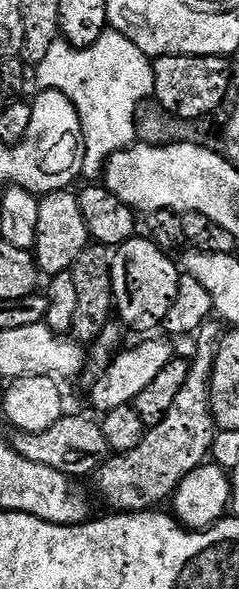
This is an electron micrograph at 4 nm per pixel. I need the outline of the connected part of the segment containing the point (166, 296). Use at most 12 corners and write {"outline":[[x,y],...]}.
{"outline":[[136,235],[111,259],[114,312],[128,330],[159,329],[181,269]]}

